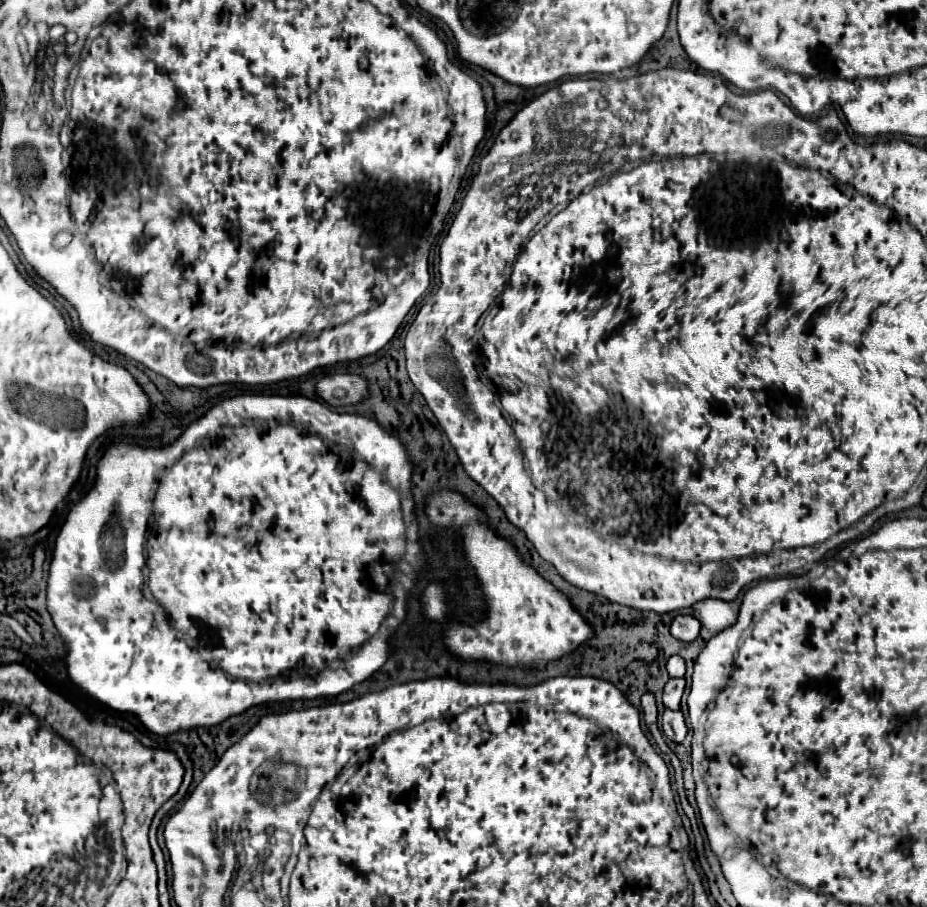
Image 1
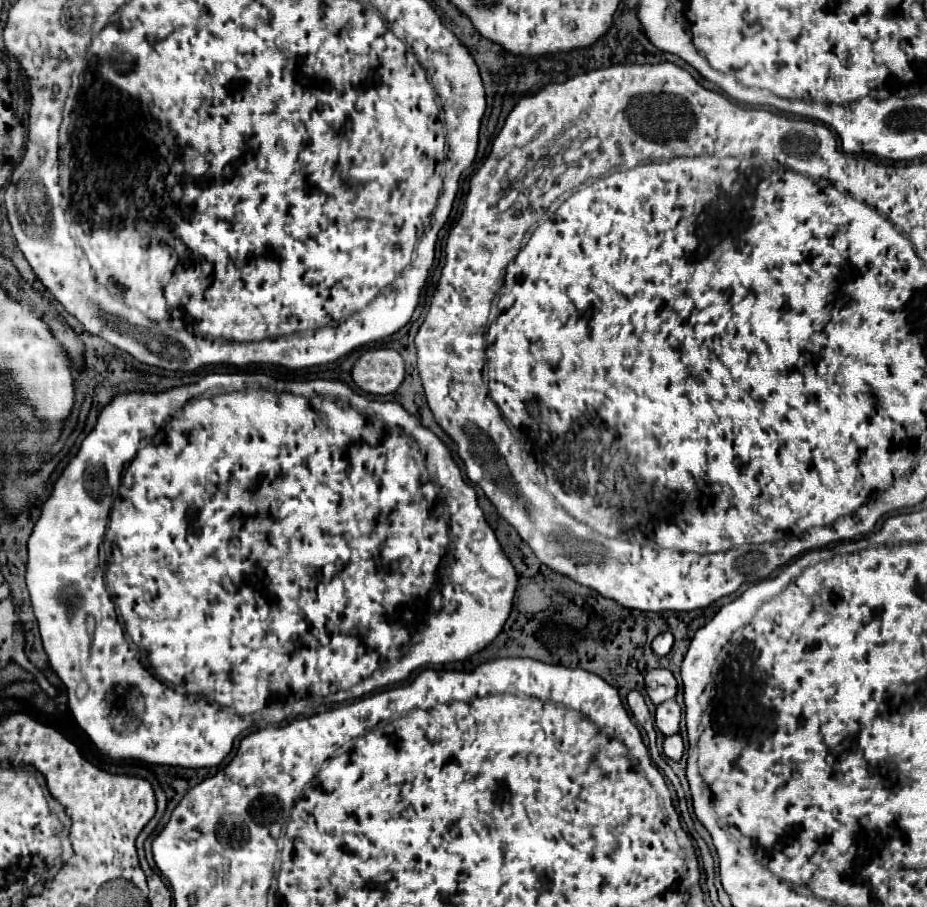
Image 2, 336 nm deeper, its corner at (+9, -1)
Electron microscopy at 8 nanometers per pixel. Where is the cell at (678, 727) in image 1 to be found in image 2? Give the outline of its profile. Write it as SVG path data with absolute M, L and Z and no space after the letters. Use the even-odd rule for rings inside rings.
M680 733L668 735L668 737L664 739L664 753L666 753L670 759L678 761L678 759L682 757L682 751L684 751L684 745L682 745L682 735L680 735Z

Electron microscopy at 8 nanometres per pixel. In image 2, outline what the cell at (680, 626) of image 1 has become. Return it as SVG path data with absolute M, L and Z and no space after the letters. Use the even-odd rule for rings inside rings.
M660 633L660 635L654 639L652 649L654 649L656 655L666 655L666 653L672 649L672 645L674 645L672 633Z

